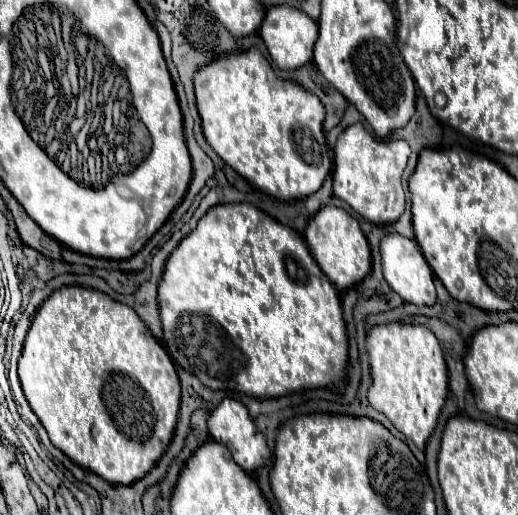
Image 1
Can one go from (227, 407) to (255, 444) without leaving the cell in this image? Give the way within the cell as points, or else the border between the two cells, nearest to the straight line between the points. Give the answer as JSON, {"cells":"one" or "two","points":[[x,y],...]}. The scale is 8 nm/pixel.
{"cells":"one","points":[[249,452],[254,448]]}

